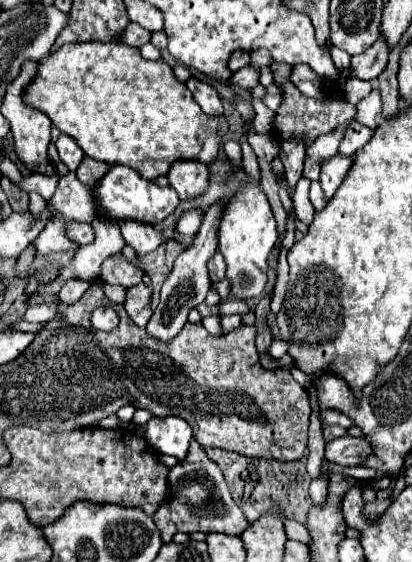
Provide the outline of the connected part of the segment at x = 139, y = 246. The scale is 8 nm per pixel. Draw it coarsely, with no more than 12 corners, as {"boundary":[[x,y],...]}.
{"boundary":[[118,221],[124,241],[140,255],[172,239],[172,229]]}

